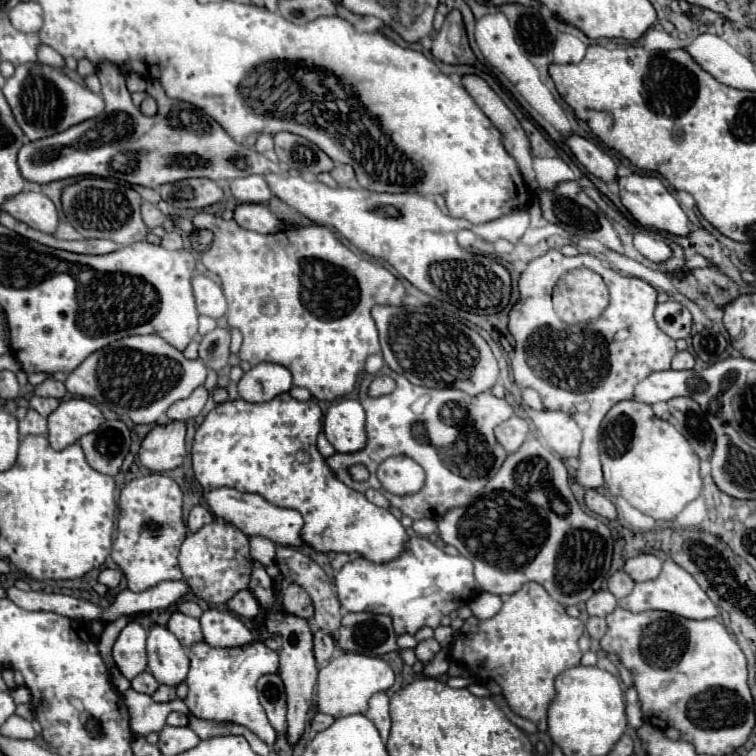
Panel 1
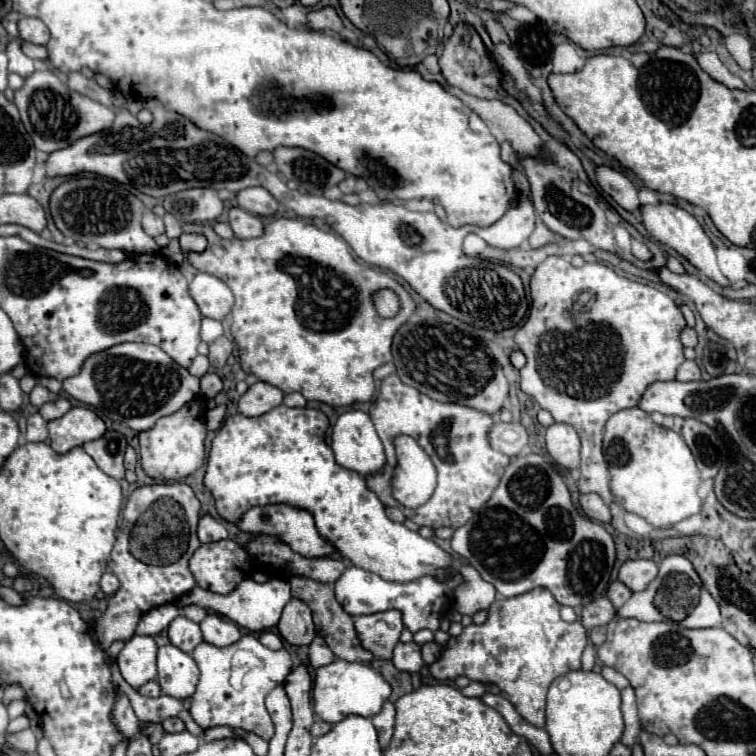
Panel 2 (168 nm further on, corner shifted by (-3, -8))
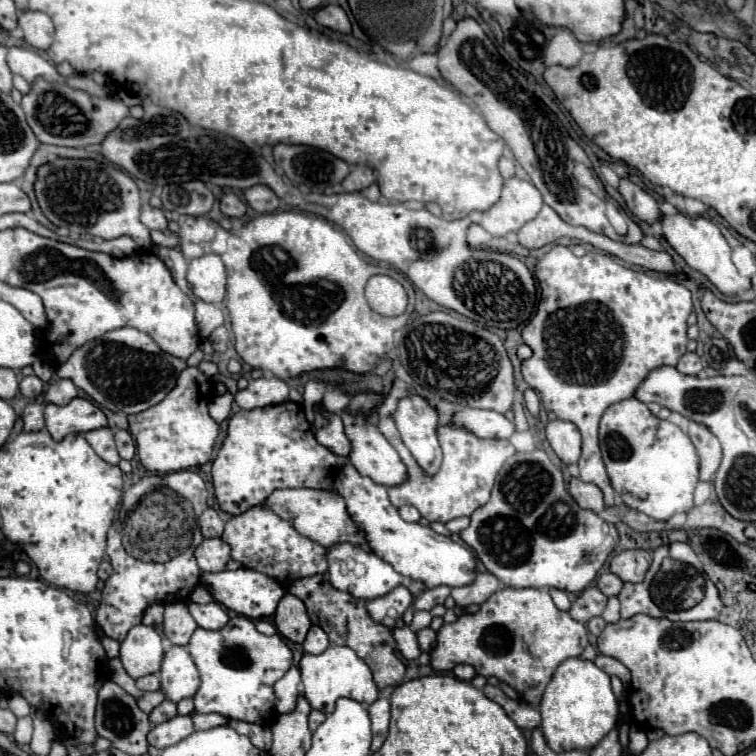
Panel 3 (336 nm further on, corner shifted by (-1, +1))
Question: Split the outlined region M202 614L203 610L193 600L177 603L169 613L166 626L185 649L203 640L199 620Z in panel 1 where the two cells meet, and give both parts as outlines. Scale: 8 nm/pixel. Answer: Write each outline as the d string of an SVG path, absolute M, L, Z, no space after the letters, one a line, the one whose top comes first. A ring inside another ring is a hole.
M193 600L179 602L177 603L175 609L184 613L184 615L195 617L195 619L199 619L203 614L203 610L200 609L198 603L195 603Z
M175 608L169 613L166 626L185 649L203 640L200 620L184 615Z

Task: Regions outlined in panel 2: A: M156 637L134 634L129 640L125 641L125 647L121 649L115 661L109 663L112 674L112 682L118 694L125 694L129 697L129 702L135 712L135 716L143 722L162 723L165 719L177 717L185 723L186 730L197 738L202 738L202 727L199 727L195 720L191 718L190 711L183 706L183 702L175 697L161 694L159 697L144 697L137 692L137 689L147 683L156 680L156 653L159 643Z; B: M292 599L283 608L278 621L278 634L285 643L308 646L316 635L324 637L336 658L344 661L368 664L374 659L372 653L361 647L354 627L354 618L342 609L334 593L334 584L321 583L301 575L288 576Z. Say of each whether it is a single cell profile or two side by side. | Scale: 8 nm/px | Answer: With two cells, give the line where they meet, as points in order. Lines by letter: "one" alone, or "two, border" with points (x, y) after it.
A: two, border (115, 661), (120, 674), (136, 690)
B: two, border (292, 598), (300, 598), (310, 608), (316, 634)

